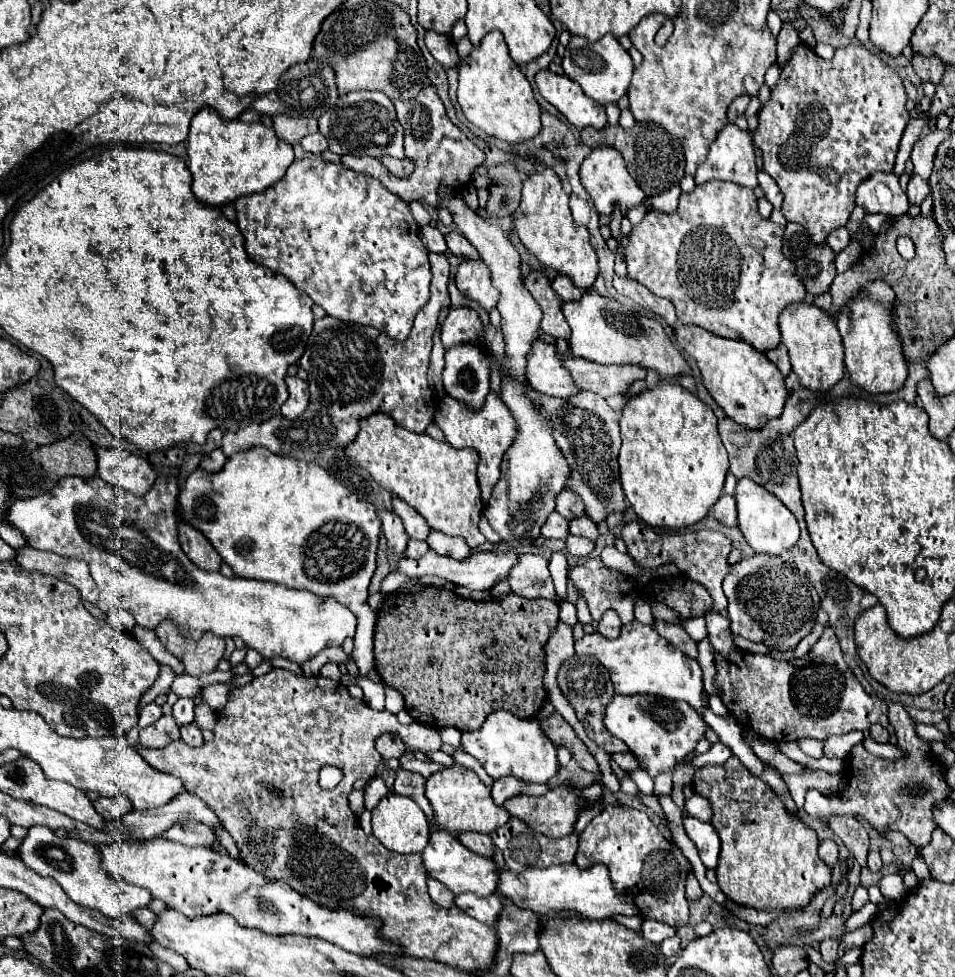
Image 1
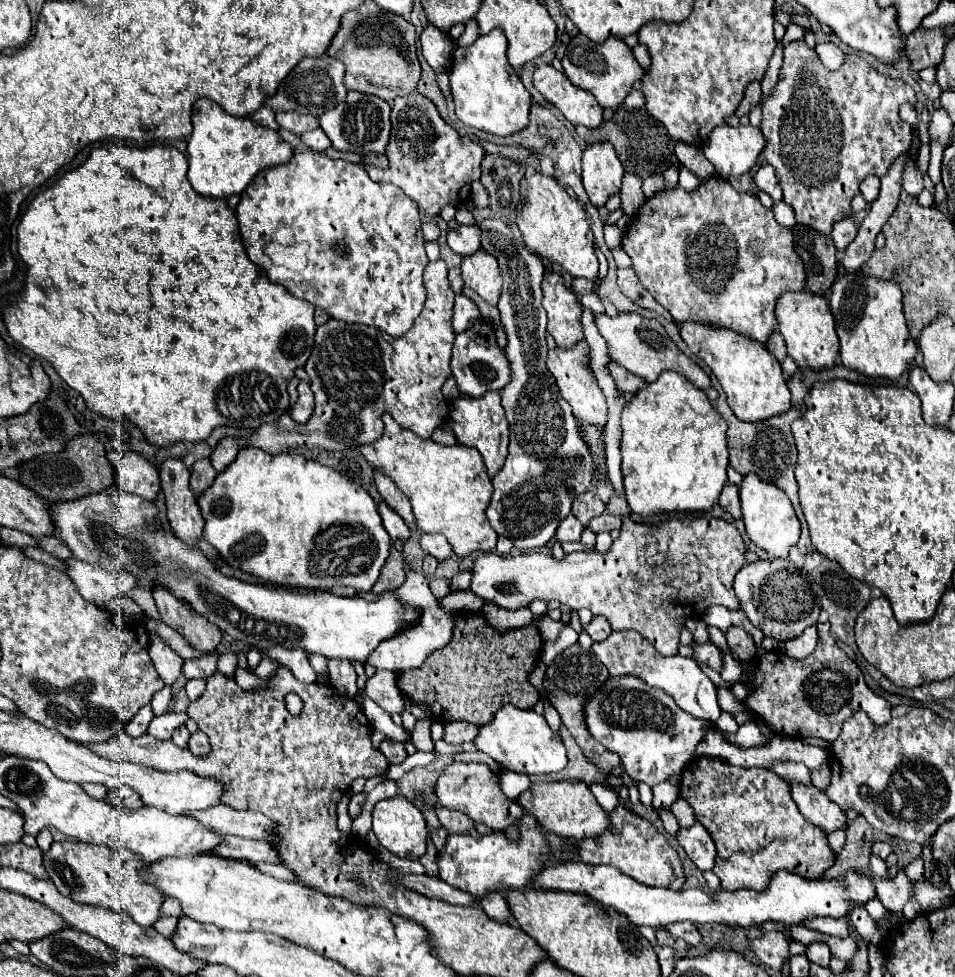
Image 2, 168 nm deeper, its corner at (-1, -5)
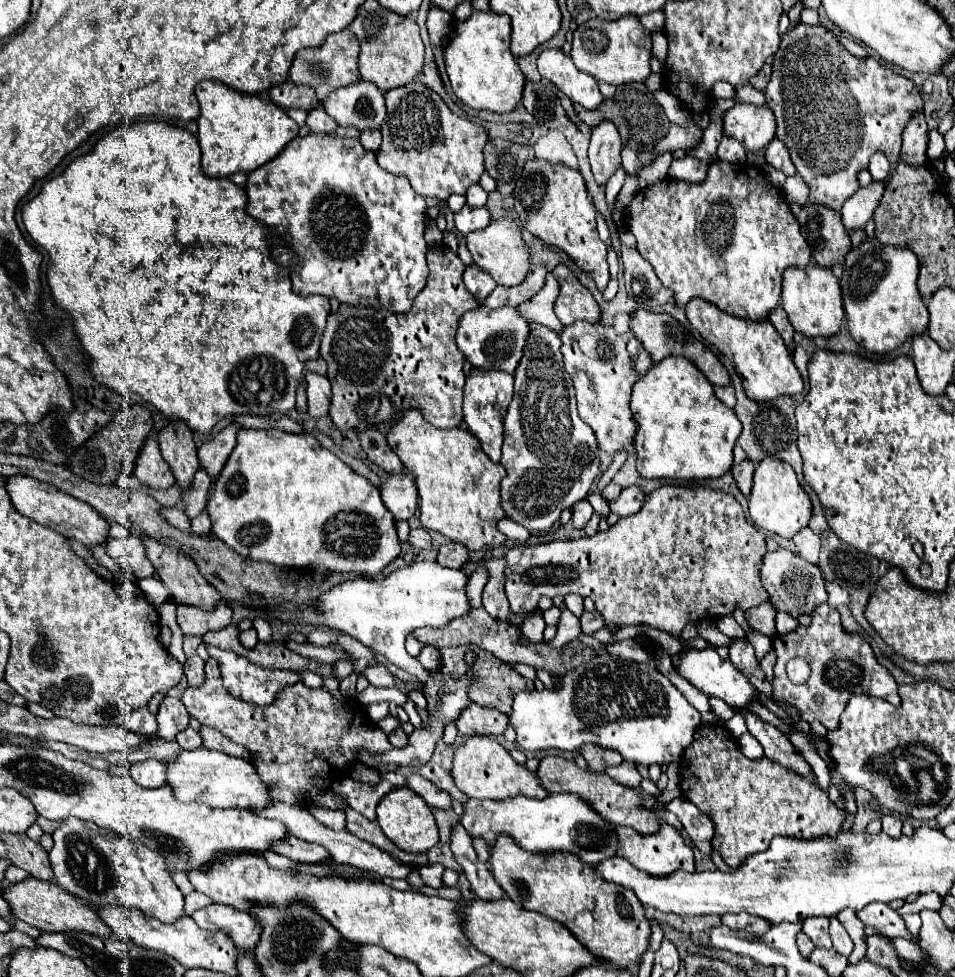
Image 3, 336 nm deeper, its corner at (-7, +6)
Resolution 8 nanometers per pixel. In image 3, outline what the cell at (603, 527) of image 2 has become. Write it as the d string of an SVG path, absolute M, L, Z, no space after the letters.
M628 487L628 489L622 489L616 501L610 501L610 511L620 517L628 517L640 511L642 501L644 501L644 493L640 491L640 487Z

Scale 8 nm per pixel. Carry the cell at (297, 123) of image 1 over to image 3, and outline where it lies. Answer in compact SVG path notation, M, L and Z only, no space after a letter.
M290 81L272 87L268 95L270 95L270 101L282 109L294 107L294 109L312 111L320 105L314 89L308 89L304 85L292 85Z

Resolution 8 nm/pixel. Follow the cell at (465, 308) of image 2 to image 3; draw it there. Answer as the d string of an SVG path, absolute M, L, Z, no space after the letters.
M470 265L466 267L464 271L464 285L466 285L466 291L480 303L486 301L486 297L494 291L496 287L496 281L488 275L488 273L482 273L482 269L478 265Z

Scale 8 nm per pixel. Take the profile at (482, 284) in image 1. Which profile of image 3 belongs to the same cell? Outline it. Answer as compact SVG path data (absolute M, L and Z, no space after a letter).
M500 219L500 221L492 221L486 229L470 233L466 237L466 247L472 253L474 263L484 269L486 273L490 273L490 277L504 287L512 287L512 285L520 285L530 269L530 253L526 243L520 237L520 229L514 221L510 219Z

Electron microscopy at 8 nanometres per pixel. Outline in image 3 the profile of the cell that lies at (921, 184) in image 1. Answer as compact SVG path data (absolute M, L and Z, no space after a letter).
M918 113L904 129L902 133L902 151L900 151L900 161L912 167L922 167L928 163L926 157L928 149L928 127L924 121L924 115Z

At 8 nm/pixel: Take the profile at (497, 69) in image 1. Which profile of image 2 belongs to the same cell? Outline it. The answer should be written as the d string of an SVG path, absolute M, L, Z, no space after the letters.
M494 30L466 48L456 48L450 68L450 90L456 106L456 116L476 130L484 130L496 136L508 136L528 126L530 94L524 88L520 76L506 60L506 36L502 30Z

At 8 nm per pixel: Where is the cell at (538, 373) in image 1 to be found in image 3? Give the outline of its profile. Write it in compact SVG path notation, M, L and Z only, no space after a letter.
M576 321L564 327L562 335L562 355L566 371L570 373L576 389L578 413L596 431L600 449L616 453L620 449L632 449L632 439L636 433L636 423L630 411L630 389L638 375L632 371L630 355L626 351L624 339L614 331L614 327L604 327L602 323Z

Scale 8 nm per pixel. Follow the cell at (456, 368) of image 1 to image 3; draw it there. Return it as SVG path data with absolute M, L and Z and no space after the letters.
M484 305L468 311L460 319L460 327L456 333L456 343L460 353L468 363L472 363L474 369L498 369L506 373L514 373L522 349L526 345L528 337L528 321L522 319L514 307L500 307L500 309L488 309Z

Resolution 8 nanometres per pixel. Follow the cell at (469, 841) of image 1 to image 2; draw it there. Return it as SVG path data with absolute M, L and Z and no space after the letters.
M440 804L434 806L434 812L436 812L440 824L442 824L450 834L468 834L468 832L474 828L472 820L470 820L464 812L450 810L450 808L442 808Z

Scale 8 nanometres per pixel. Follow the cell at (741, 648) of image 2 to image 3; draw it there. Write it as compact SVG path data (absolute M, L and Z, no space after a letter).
M762 603L762 605L746 611L746 621L754 631L768 635L768 637L774 637L776 635L774 615L776 615L776 609L772 609L770 603Z

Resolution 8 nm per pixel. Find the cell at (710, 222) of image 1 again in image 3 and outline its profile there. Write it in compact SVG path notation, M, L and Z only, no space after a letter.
M712 161L708 177L700 185L686 181L664 179L652 187L636 193L634 201L624 211L624 223L636 237L638 253L654 267L660 283L674 291L678 307L690 299L700 297L718 305L728 315L748 321L766 321L768 315L780 305L782 273L788 267L808 267L810 247L800 233L790 207L784 203L780 189L772 187L766 177L752 165Z

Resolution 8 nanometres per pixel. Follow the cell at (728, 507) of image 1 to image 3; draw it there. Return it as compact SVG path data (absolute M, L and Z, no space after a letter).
M744 461L740 465L734 465L732 467L732 477L738 485L738 489L742 491L744 497L750 495L750 487L752 487L752 475L754 475L754 463L752 461Z

